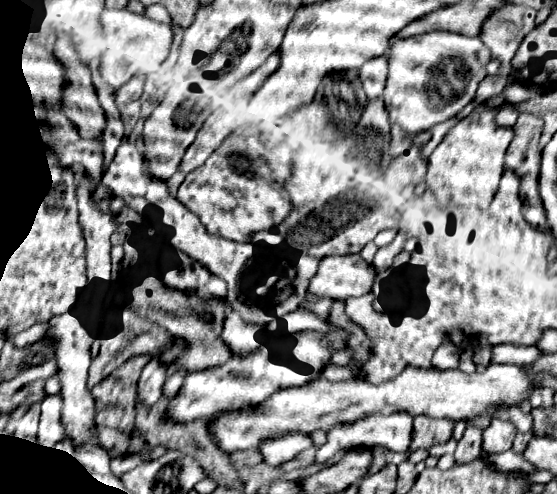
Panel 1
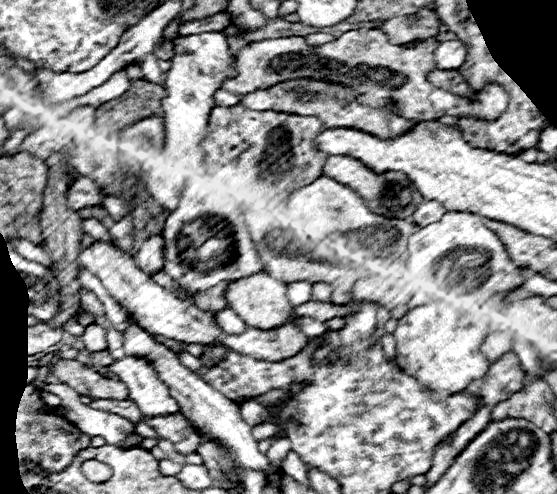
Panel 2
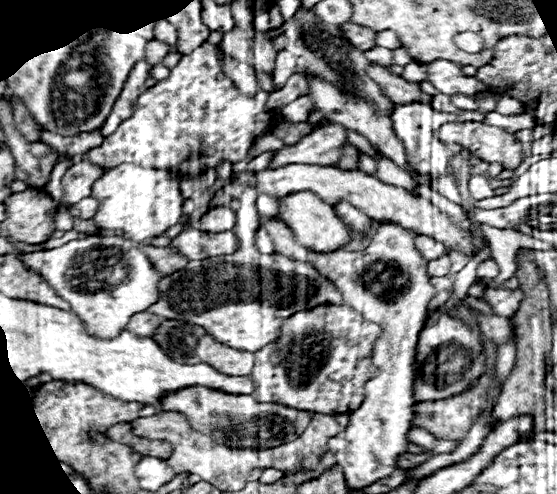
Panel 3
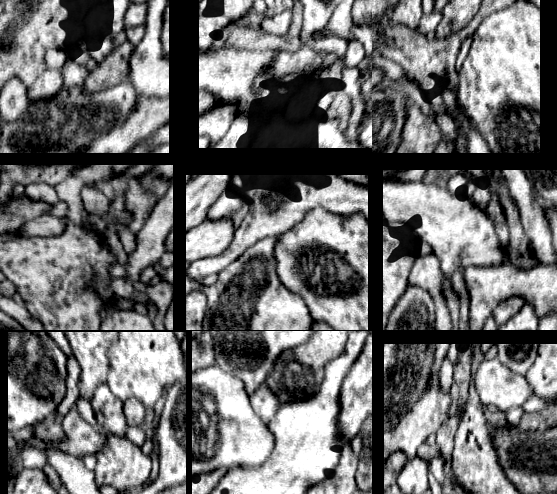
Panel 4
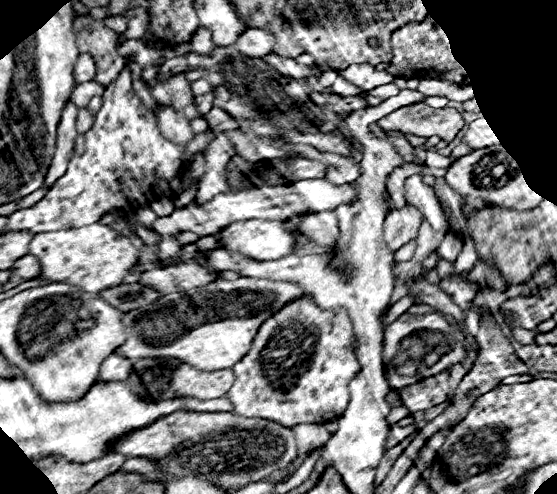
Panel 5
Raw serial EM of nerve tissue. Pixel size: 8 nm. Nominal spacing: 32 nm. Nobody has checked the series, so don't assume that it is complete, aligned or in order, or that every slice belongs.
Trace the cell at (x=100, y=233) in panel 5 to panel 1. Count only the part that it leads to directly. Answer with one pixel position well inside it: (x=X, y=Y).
(x=467, y=164)

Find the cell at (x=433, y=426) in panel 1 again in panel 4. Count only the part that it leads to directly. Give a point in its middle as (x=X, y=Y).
(x=117, y=68)

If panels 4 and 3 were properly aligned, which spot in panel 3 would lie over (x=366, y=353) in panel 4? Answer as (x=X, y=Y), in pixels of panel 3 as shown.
(x=232, y=396)

